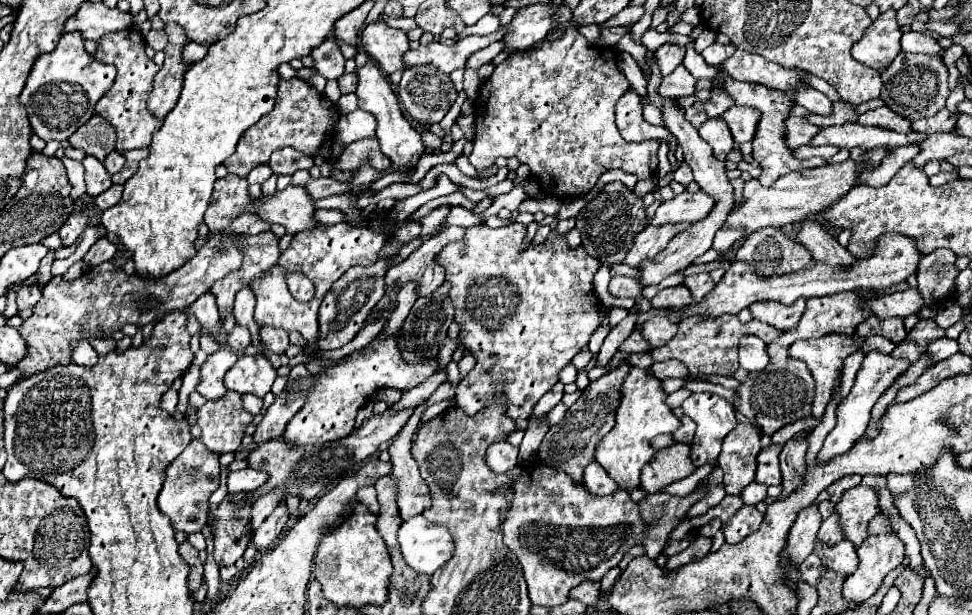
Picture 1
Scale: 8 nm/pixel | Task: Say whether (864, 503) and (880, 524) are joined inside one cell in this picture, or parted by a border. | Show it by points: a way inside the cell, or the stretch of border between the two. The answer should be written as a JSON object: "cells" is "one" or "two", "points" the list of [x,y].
{"cells":"two","points":[[868,535],[867,526],[870,525],[870,521],[881,511]]}

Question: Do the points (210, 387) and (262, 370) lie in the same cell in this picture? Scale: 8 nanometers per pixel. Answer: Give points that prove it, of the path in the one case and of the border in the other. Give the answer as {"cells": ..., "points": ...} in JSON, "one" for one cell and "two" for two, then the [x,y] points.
{"cells":"two","points":[[228,390],[224,385],[224,377],[227,370],[232,368],[238,360],[239,354]]}

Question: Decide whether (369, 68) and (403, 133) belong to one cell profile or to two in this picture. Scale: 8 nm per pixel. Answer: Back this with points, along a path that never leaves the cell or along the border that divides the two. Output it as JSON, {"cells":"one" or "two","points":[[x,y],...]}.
{"cells":"one","points":[[392,135]]}

